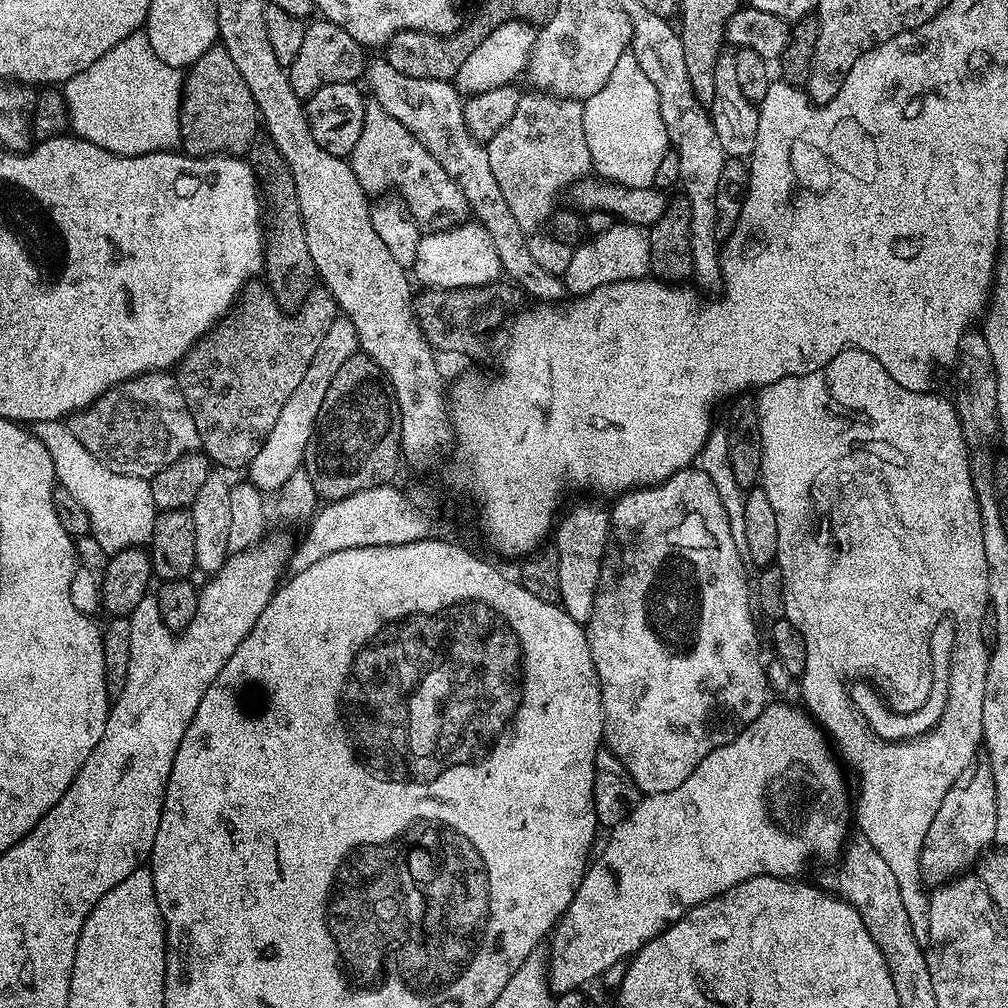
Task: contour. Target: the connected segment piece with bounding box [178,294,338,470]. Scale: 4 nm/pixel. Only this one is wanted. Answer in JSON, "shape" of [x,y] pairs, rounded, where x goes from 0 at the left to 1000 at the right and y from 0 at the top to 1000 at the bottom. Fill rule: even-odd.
{"shape":[[[325,292],[319,294],[317,302],[307,300],[293,312],[284,312],[269,293],[250,294],[242,303],[237,303],[238,310],[236,306],[228,315],[219,317],[183,354],[177,365],[179,390],[185,395],[185,403],[198,432],[198,440],[211,461],[222,466],[241,465],[260,446],[268,427],[276,418],[280,403],[287,400],[296,387],[315,341],[323,334],[329,318],[335,313],[332,298]]]}

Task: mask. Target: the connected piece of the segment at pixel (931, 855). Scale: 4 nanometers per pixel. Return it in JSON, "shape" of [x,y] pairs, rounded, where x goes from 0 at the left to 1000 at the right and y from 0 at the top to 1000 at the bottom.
{"shape":[[[979,756],[961,761],[960,765],[946,776],[946,780],[938,784],[938,792],[935,792],[935,800],[931,800],[931,808],[927,808],[923,823],[919,823],[919,835],[913,848],[913,867],[922,878],[932,879],[949,867],[963,862],[960,860],[967,855],[968,848],[970,853],[973,846],[981,840],[979,837],[983,838],[987,834],[987,791],[986,768]]]}

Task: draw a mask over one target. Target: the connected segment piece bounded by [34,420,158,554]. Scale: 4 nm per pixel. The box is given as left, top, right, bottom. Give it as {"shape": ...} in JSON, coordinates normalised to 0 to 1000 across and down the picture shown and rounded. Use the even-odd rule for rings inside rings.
{"shape":[[[41,417],[35,422],[36,433],[50,446],[59,483],[64,484],[89,510],[90,531],[105,549],[112,550],[126,544],[146,541],[151,534],[157,505],[153,498],[151,481],[141,474],[129,474],[125,470],[113,470],[71,429],[66,420],[60,417]]]}

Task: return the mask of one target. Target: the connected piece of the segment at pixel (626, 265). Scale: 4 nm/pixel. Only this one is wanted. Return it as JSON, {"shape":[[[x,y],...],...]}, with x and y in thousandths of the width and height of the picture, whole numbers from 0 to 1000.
{"shape":[[[613,220],[604,228],[586,235],[587,239],[576,241],[565,256],[565,264],[558,275],[560,285],[567,292],[586,292],[612,282],[618,278],[633,278],[644,273],[647,261],[645,260],[645,239],[642,233],[630,222]]]}

